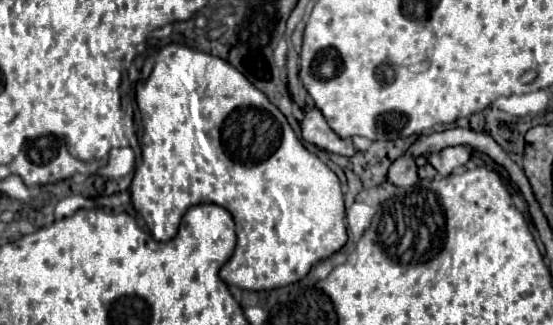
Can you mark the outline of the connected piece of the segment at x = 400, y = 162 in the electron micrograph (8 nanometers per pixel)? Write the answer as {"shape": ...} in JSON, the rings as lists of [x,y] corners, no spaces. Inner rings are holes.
{"shape":[[[403,155],[393,161],[393,165],[389,169],[389,181],[397,187],[411,187],[411,185],[419,183],[417,165],[415,165],[413,155]]]}

